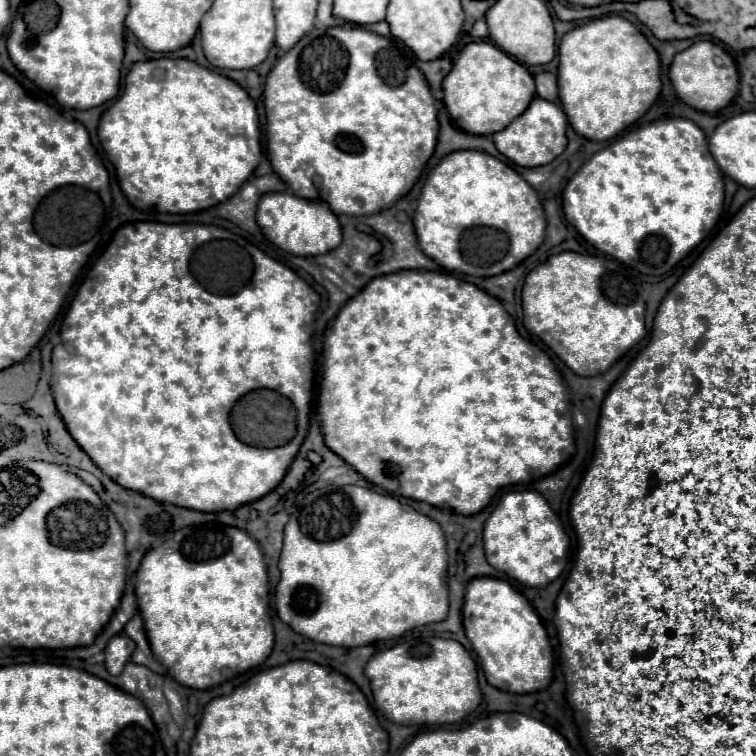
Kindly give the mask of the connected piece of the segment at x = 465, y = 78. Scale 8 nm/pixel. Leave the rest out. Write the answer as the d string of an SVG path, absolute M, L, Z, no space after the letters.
M490 42L468 44L454 62L450 74L444 78L442 88L446 90L444 104L454 124L460 130L478 136L490 136L504 130L536 96L536 84L530 72Z

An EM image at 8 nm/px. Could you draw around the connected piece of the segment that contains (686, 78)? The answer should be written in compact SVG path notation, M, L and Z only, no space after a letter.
M700 40L696 44L692 44L690 48L686 48L684 52L678 52L670 66L670 82L676 90L676 94L688 106L692 106L700 112L708 112L708 114L726 108L732 102L732 98L738 94L736 64L724 66L724 64L718 64L716 60L732 60L732 58L718 44L714 44L710 40Z

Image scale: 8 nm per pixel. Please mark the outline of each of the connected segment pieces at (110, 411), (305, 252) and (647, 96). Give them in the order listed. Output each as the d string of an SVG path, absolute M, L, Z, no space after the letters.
M160 222L124 224L114 234L104 254L92 266L70 304L68 316L64 316L60 328L62 340L52 351L52 394L56 408L70 436L78 442L78 446L94 460L94 464L106 476L110 476L120 486L150 496L158 502L168 502L190 510L200 512L236 510L248 502L254 502L270 494L282 482L290 462L294 460L306 436L315 376L310 332L319 302L319 295L296 272L272 260L262 250L248 244L242 236L234 232L206 224L160 224Z
M272 192L264 194L256 212L258 226L264 236L294 256L320 256L334 250L342 242L342 230L336 214L322 200L306 200L298 198L290 192Z
M622 16L590 20L570 30L558 48L560 102L576 134L610 140L640 120L660 94L660 58L636 26Z

